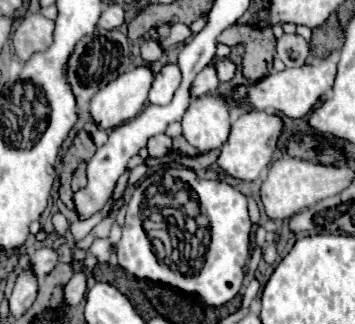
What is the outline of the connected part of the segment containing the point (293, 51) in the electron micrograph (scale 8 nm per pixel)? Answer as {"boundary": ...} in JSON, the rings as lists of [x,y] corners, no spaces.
{"boundary":[[[284,34],[278,40],[278,58],[288,66],[288,68],[298,68],[304,66],[308,58],[308,42],[298,36],[298,34]]]}

